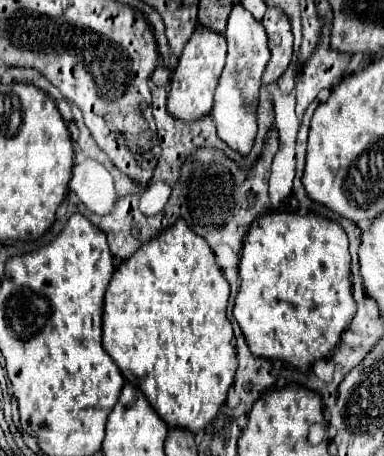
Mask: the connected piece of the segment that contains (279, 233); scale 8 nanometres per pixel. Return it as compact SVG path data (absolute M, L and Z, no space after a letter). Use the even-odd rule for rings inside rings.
M270 211L252 223L242 247L240 291L234 305L234 319L238 321L252 353L264 359L288 361L300 371L308 371L310 363L330 355L354 313L356 303L350 285L348 237L336 221L314 213L300 215L290 211Z

